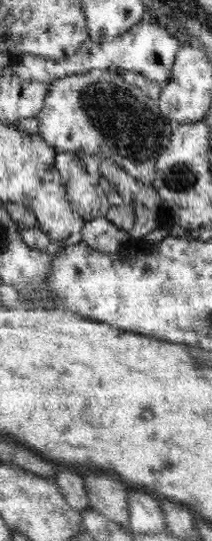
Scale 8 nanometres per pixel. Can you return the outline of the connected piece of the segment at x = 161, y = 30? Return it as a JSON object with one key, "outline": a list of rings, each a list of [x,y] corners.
{"outline":[[[150,16],[115,39],[93,41],[89,38],[82,42],[79,51],[61,59],[23,54],[18,67],[19,74],[23,80],[35,80],[47,84],[54,79],[83,74],[97,68],[101,68],[101,70],[105,70],[105,68],[127,68],[127,70],[139,72],[149,82],[157,82],[163,86],[171,76],[175,56],[182,46],[175,36],[167,32],[167,28],[167,26],[159,24],[157,18]]]}

